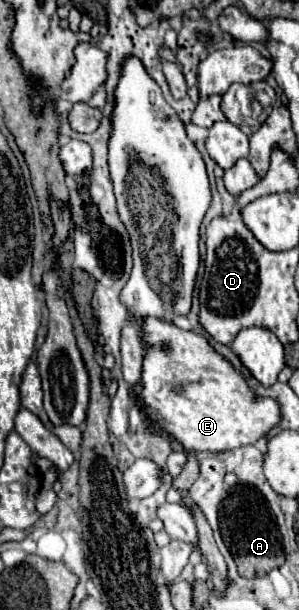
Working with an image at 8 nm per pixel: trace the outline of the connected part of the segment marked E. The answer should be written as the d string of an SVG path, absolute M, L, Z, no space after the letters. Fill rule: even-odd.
M146 319L144 331L148 343L152 345L144 355L142 367L142 395L148 405L148 415L152 415L156 427L164 427L166 433L174 435L186 451L228 451L244 445L254 445L280 423L280 403L272 397L258 397L248 387L246 377L236 371L234 365L208 343L206 337L178 329L176 325L164 323L160 319ZM162 345L168 345L170 349L166 351Z

